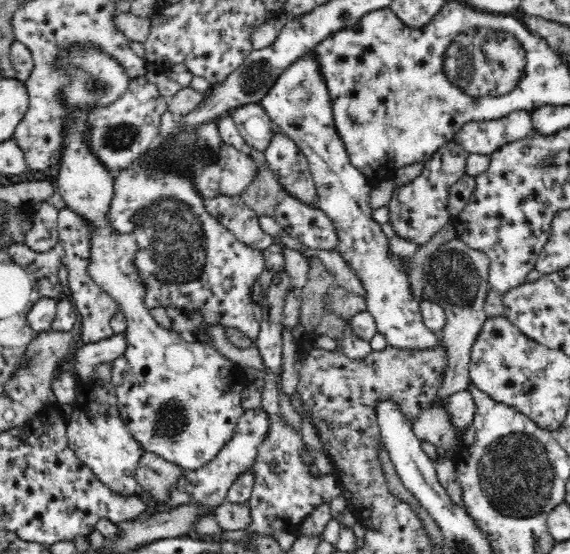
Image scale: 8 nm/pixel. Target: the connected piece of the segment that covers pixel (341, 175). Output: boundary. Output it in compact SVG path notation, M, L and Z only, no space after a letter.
M311 50L287 66L278 76L277 82L269 90L269 94L266 94L259 103L274 124L282 130L283 134L294 140L299 150L307 157L309 170L318 194L318 208L325 212L336 226L340 238L338 251L347 264L354 268L354 273L358 274L360 281L364 284L366 290L365 311L373 315L378 332L384 334L388 344L397 350L426 351L427 349L436 349L444 344L442 337L429 330L423 323L420 305L413 300L409 289L409 277L403 271L403 267L399 265L397 255L389 251L388 238L381 233L381 225L371 217L372 210L367 205L367 198L369 198L374 184L371 184L366 176L349 162L344 142L334 125L332 101L324 78L322 78L318 58L319 55L315 53L315 50Z

